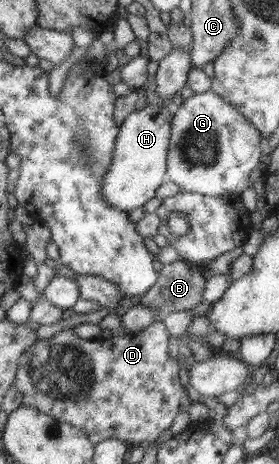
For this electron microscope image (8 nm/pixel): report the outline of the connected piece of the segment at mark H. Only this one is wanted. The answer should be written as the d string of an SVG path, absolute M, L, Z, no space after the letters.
M153 102L131 112L119 127L111 163L105 172L100 196L110 207L126 211L144 206L155 198L156 190L167 180L167 152L170 144L173 107Z

